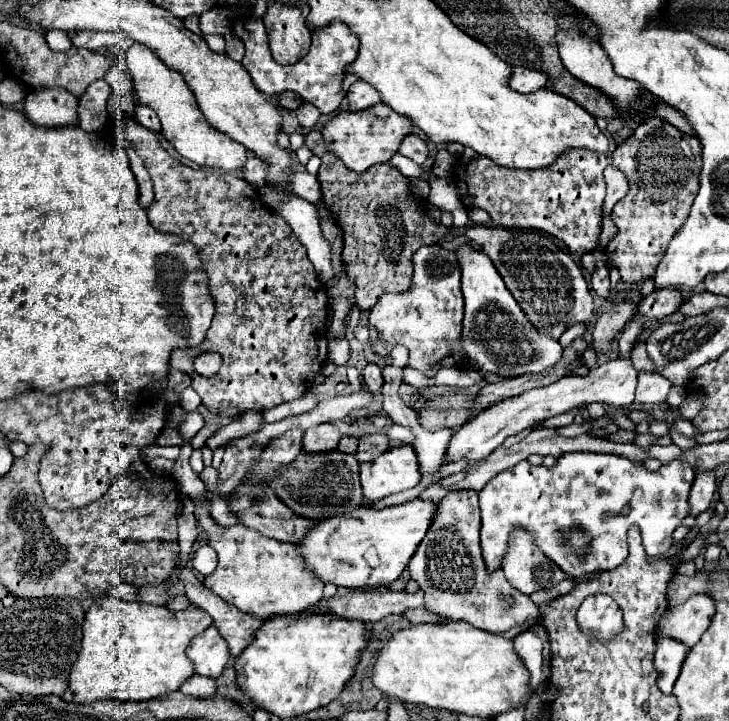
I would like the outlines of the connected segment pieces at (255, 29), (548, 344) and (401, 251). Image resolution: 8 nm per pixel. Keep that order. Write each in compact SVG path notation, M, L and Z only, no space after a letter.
M249 15L249 21L235 21L235 35L245 43L245 57L243 57L241 65L251 75L253 85L261 93L279 95L283 91L293 91L305 103L315 105L323 115L331 115L339 109L339 105L345 97L345 93L343 93L345 69L355 61L355 57L359 53L359 39L351 31L349 25L335 19L329 25L325 25L323 29L315 29L311 33L313 43L311 43L307 57L303 57L297 65L289 65L289 67L273 61L267 31L265 31L265 25L261 23L261 19Z
M469 245L459 247L457 257L463 273L461 283L463 283L463 299L465 299L465 317L463 317L463 331L461 331L461 347L467 353L467 367L477 371L481 377L485 377L487 373L497 373L501 377L517 377L525 373L541 373L547 367L555 365L561 359L563 347L559 345L557 339L543 335L535 325L531 325L531 321L527 319L519 303L515 303L513 295L505 287L503 279L499 277L495 265L491 265L491 261L483 257L483 253L479 253Z
M311 131L305 143L323 161L317 179L325 207L343 229L343 263L347 275L357 285L357 307L373 309L383 293L405 293L411 287L413 253L419 247L439 243L449 229L425 215L423 203L411 193L411 181L397 167L379 163L365 173L355 173L325 147L319 131Z

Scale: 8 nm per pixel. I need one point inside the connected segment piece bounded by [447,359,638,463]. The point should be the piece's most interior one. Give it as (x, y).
(612, 383)

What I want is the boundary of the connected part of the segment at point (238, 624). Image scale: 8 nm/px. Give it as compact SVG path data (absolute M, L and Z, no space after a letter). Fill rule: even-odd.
M175 569L177 577L185 583L187 599L199 605L203 611L207 611L213 617L213 625L219 629L223 637L227 637L231 657L237 659L239 653L253 641L255 633L259 631L259 625L263 625L269 617L253 617L249 613L239 611L233 605L227 605L219 595L209 591L203 585L197 585L197 577L193 575L191 569Z

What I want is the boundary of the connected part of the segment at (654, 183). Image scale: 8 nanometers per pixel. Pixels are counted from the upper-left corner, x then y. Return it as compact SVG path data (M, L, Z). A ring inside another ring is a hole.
M649 117L643 121L635 133L627 139L627 143L619 145L613 151L613 165L621 169L629 179L629 193L615 205L613 209L613 221L617 225L617 235L611 239L611 243L605 249L609 267L619 267L621 279L625 283L641 283L655 275L655 265L659 263L659 257L663 257L663 249L667 249L671 237L689 217L689 209L693 205L695 193L699 189L699 141L691 135L683 135L679 129L675 129L669 123L663 123L655 117Z

